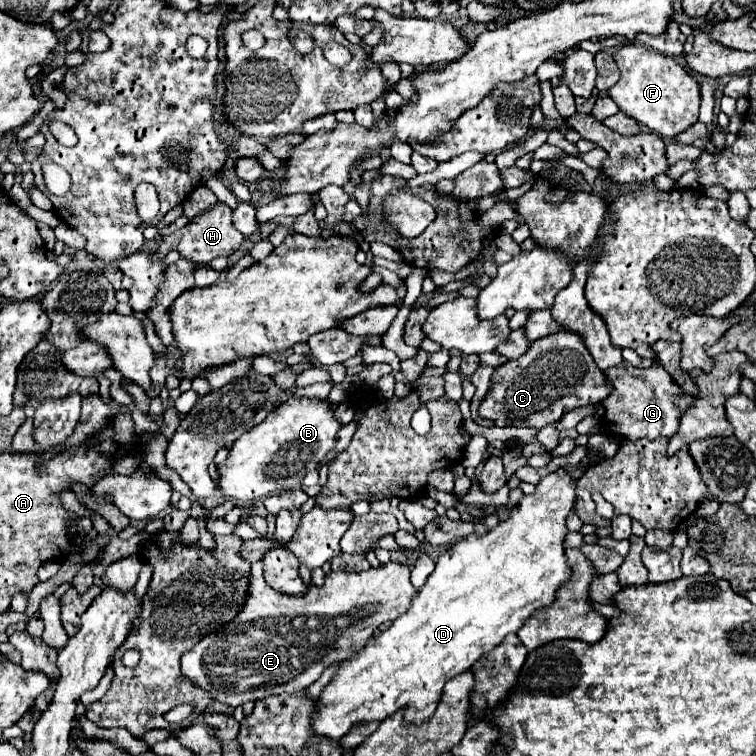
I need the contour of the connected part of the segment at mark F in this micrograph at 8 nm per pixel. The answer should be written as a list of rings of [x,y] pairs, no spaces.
[[[632,43],[618,49],[614,59],[620,67],[620,81],[612,87],[614,93],[608,89],[608,97],[614,99],[620,111],[662,137],[674,137],[698,121],[700,83],[696,75],[682,67],[674,57]]]

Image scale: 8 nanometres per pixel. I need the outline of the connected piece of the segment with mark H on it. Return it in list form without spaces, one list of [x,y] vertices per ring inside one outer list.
[[[216,203],[212,209],[202,213],[200,217],[194,217],[186,227],[178,229],[176,233],[164,237],[164,243],[158,247],[154,257],[164,257],[168,251],[176,249],[180,257],[186,257],[196,263],[210,263],[216,257],[228,257],[232,255],[244,241],[244,235],[232,225],[232,209],[224,203]]]

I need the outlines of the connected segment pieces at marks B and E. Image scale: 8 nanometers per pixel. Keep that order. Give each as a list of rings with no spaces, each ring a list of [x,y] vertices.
[[[292,395],[260,425],[234,441],[228,459],[218,467],[222,495],[226,499],[236,499],[238,503],[250,503],[276,491],[300,489],[302,477],[316,469],[318,463],[334,449],[340,427],[342,423],[336,419],[328,399]]]
[[[256,561],[252,563],[248,599],[244,609],[228,625],[204,637],[200,643],[194,645],[194,649],[190,649],[182,657],[182,673],[194,685],[210,691],[216,701],[226,703],[230,707],[244,705],[246,701],[258,701],[268,695],[296,693],[300,689],[306,689],[322,675],[322,671],[330,663],[344,661],[348,653],[356,653],[356,649],[362,649],[364,641],[372,637],[378,625],[394,621],[404,611],[408,611],[408,605],[412,605],[412,597],[418,593],[418,589],[410,581],[410,573],[410,565],[398,561],[390,561],[380,567],[370,567],[368,571],[360,573],[332,571],[326,575],[324,587],[310,585],[306,595],[290,597],[276,593],[264,581],[262,561]]]

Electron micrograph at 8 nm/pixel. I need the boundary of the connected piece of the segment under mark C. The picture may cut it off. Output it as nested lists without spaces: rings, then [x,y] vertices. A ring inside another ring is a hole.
[[[566,329],[536,339],[520,359],[502,363],[494,371],[490,383],[490,391],[480,403],[480,415],[492,419],[498,427],[528,425],[542,429],[560,421],[562,415],[576,407],[602,403],[612,391],[604,371],[596,369],[584,341]]]

